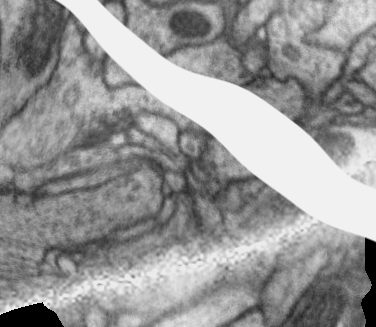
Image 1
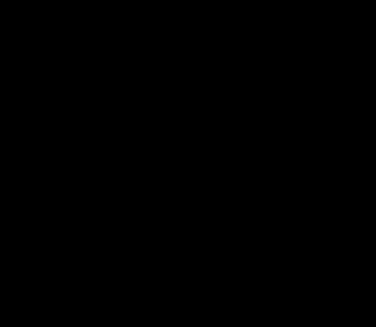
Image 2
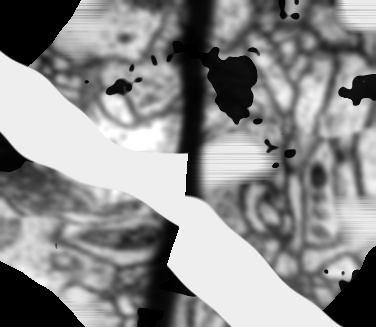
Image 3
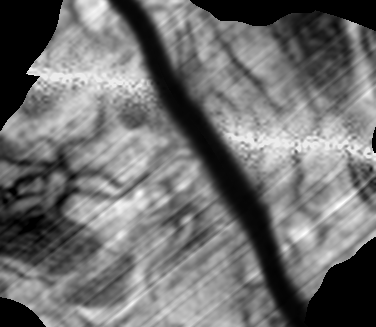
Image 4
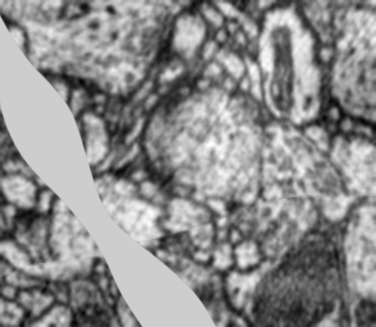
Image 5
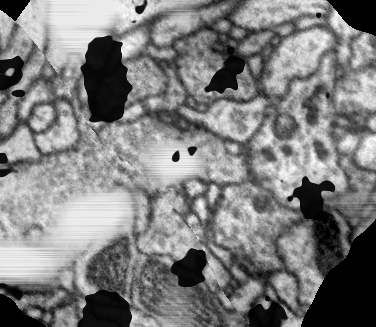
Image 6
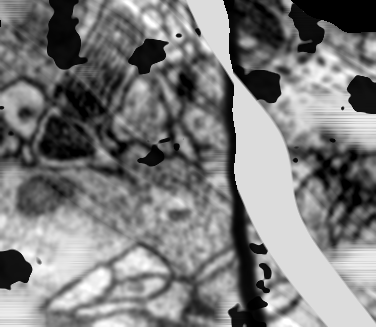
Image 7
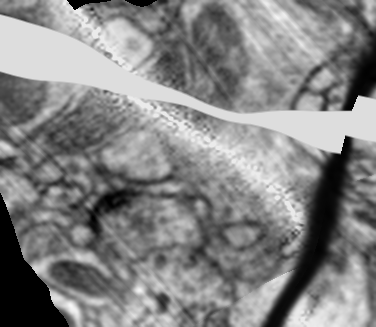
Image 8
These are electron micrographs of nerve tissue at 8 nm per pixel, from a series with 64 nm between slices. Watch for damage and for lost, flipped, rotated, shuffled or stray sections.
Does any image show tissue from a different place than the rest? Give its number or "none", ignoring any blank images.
5

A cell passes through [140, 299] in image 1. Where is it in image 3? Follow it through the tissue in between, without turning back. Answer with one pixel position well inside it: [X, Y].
[309, 103]

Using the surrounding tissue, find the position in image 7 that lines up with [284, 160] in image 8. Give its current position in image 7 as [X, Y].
[155, 229]

